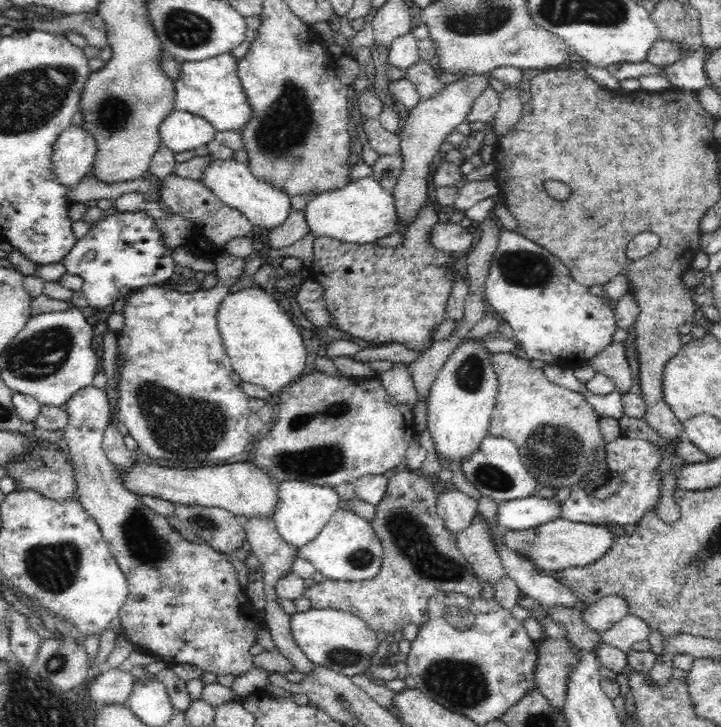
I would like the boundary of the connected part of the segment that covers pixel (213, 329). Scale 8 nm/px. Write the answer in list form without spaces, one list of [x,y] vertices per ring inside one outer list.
[[[226,250],[218,252],[215,261],[220,276],[209,289],[182,293],[170,285],[148,285],[132,290],[125,299],[124,327],[116,332],[121,374],[117,383],[118,418],[138,443],[137,449],[152,458],[154,464],[162,460],[166,467],[198,469],[206,467],[206,460],[228,460],[246,453],[251,440],[247,432],[251,415],[249,397],[230,380],[232,364],[218,331],[216,314],[222,300],[230,294],[229,287],[237,281],[235,275],[241,277],[244,264],[256,254],[258,252],[253,251],[246,258],[236,258]]]

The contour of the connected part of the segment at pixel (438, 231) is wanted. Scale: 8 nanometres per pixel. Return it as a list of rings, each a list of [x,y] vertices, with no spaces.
[[[438,222],[431,230],[431,243],[436,250],[461,254],[472,246],[474,236],[460,224]]]

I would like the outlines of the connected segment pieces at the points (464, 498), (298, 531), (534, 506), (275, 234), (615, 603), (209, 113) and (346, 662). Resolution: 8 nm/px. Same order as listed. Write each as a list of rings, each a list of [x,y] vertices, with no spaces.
[[[458,489],[445,490],[437,497],[437,513],[444,521],[444,526],[450,532],[458,534],[470,526],[472,518],[479,512],[478,501],[462,493]]]
[[[290,480],[278,486],[278,504],[272,518],[282,540],[285,540],[294,549],[302,551],[308,542],[312,542],[322,532],[322,526],[330,522],[330,518],[339,509],[340,502],[340,497],[332,487]]]
[[[534,496],[502,501],[497,504],[496,522],[502,531],[534,528],[560,517],[561,504]]]
[[[305,207],[299,211],[290,212],[288,218],[282,226],[276,226],[269,230],[268,237],[268,250],[280,250],[298,242],[308,234],[308,223],[304,217]]]
[[[610,594],[586,605],[581,613],[585,625],[600,635],[628,615],[629,606],[625,598]]]
[[[230,53],[198,62],[184,61],[182,76],[174,80],[173,110],[182,110],[205,118],[218,132],[240,131],[252,116],[252,109],[238,79],[237,59]]]
[[[311,608],[294,613],[289,619],[294,642],[315,666],[325,666],[338,674],[352,677],[369,668],[370,657],[380,654],[376,633],[363,620],[348,612]]]

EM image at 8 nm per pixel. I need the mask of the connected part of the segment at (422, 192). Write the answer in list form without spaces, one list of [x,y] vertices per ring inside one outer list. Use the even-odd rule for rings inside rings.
[[[485,75],[465,76],[457,82],[446,85],[432,98],[420,101],[406,113],[399,134],[400,150],[403,156],[402,174],[393,192],[396,219],[403,220],[403,226],[399,229],[401,232],[414,222],[420,208],[426,202],[428,167],[432,164],[439,146],[458,124],[466,120],[474,101],[488,88],[490,88],[490,82]]]

